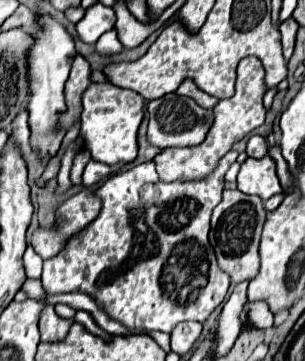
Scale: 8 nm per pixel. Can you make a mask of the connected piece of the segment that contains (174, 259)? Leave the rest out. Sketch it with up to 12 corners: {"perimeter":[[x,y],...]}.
{"perimeter":[[154,162],[94,190],[100,214],[44,262],[128,330],[204,322],[230,276],[208,242],[214,174]]}

